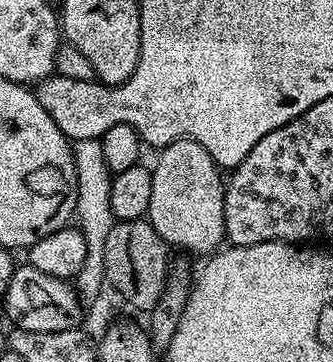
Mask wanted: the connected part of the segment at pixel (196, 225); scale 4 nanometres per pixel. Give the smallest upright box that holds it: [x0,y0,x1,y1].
[146,138,225,255]

